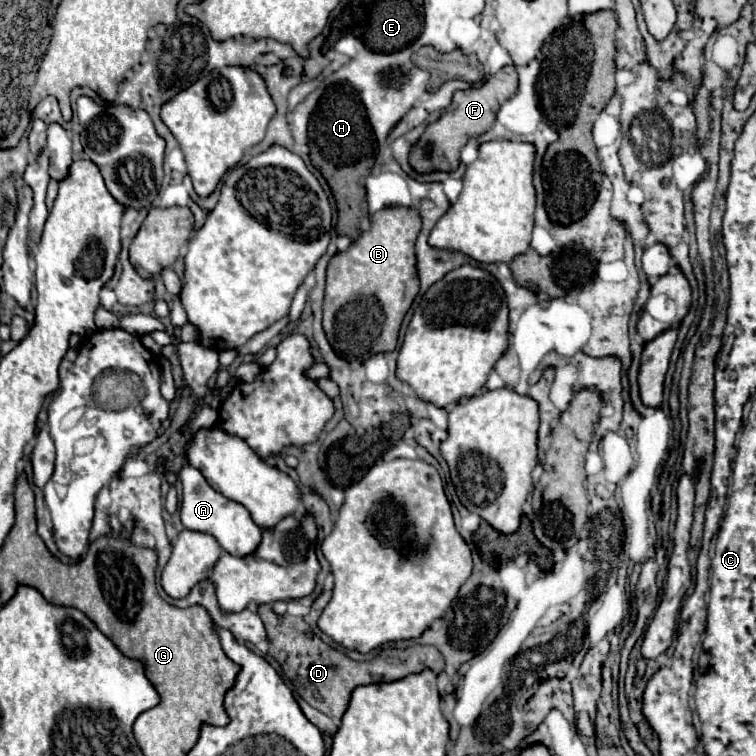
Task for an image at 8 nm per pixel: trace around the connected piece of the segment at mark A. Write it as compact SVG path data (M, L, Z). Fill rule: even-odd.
M186 464L179 470L179 480L183 484L183 504L181 504L181 522L187 530L193 532L205 532L215 536L219 546L229 552L231 556L245 558L257 552L261 544L261 528L255 528L255 522L251 520L251 514L241 504L235 504L233 500L227 500L225 496L219 496L205 480L203 474Z

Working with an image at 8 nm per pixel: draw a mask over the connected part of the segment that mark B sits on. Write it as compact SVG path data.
M385 208L371 216L369 232L351 244L343 254L335 254L327 266L325 302L323 302L323 330L335 354L347 362L365 362L379 352L391 352L397 346L401 322L411 308L417 292L419 278L415 272L415 240L421 230L421 216L411 208Z

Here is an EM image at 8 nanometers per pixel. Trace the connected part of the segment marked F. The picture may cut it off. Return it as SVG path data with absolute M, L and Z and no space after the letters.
M513 64L501 68L497 74L489 76L485 80L485 84L481 86L473 86L467 90L459 90L453 96L451 106L447 108L447 114L441 116L437 122L429 124L425 128L425 132L421 134L421 138L415 142L415 146L411 146L409 152L409 164L417 174L431 174L431 172L453 172L459 166L459 152L461 148L471 140L481 136L483 132L487 132L493 122L495 122L495 114L501 108L501 104L505 104L517 90L517 68Z

